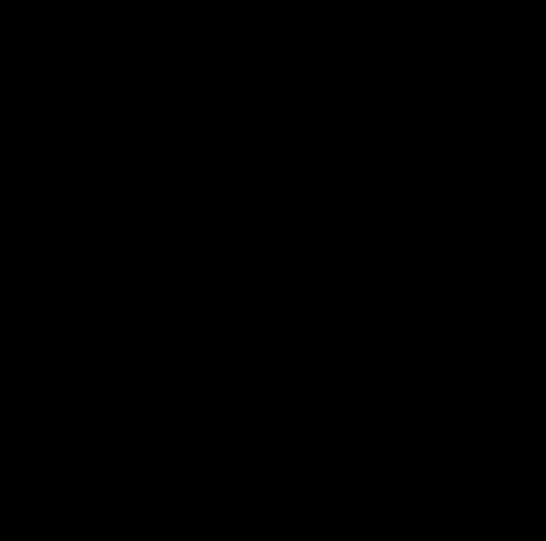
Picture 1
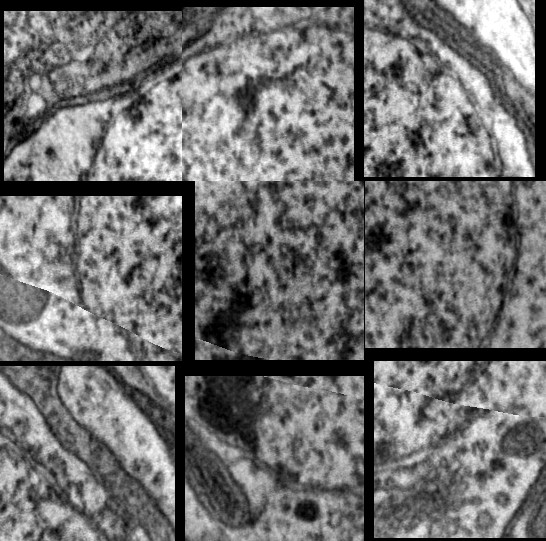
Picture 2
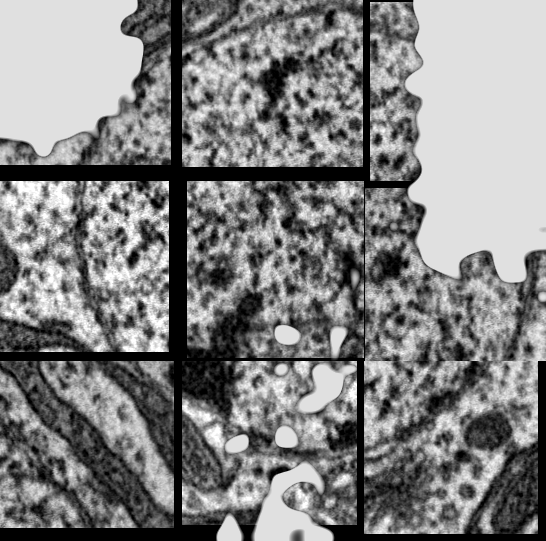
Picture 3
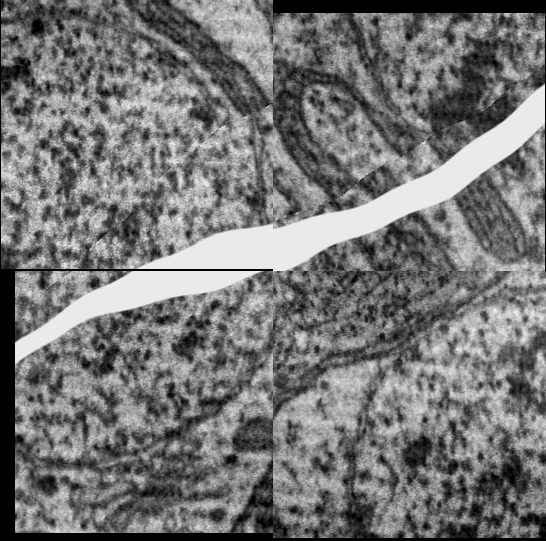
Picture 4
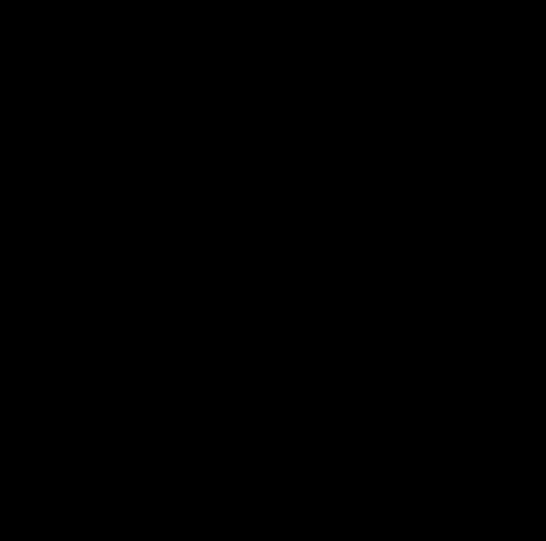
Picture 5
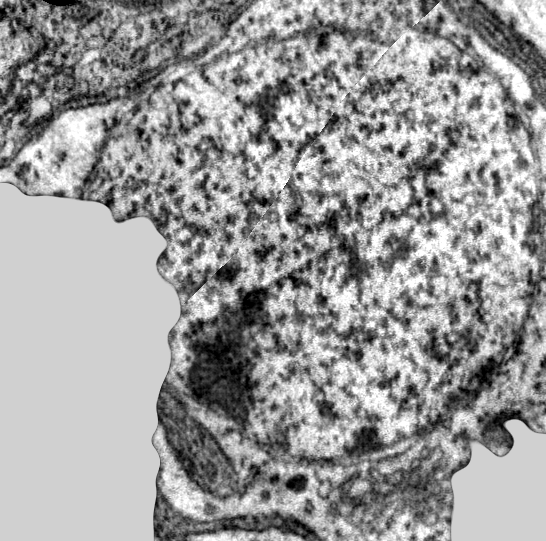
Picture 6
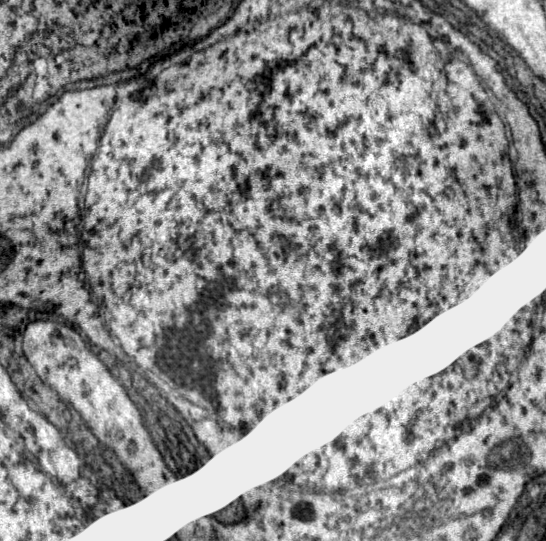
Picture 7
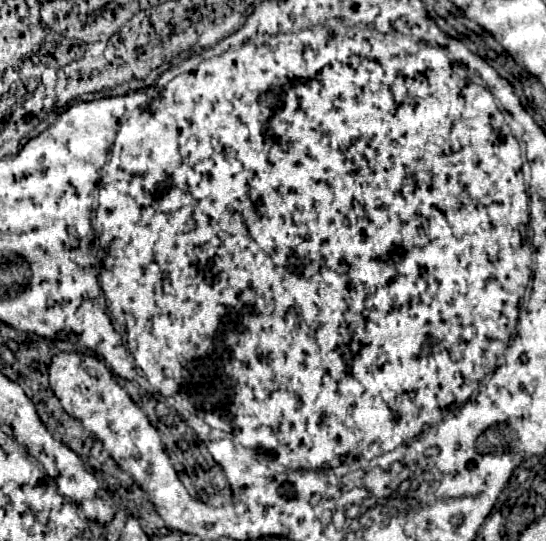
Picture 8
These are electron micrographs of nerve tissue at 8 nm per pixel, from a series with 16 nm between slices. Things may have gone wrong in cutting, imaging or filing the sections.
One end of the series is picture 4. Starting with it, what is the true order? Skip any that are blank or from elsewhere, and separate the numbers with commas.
4, 8, 7, 2, 3, 6

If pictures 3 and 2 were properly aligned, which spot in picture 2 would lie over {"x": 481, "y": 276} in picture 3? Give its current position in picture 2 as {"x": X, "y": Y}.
{"x": 464, "y": 251}

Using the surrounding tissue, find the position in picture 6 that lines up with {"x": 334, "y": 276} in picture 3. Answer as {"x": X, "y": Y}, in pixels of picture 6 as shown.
{"x": 339, "y": 271}

